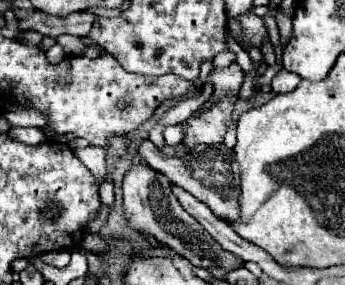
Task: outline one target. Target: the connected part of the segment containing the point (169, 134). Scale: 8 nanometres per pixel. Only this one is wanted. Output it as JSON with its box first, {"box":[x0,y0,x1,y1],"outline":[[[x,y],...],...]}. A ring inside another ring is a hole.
{"box":[164,121,188,145],"outline":[[[188,121],[178,123],[178,125],[168,125],[168,127],[164,129],[166,145],[178,145],[178,143],[182,143],[184,133],[186,133],[186,127],[188,127]]]}

